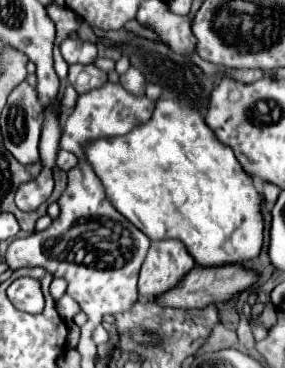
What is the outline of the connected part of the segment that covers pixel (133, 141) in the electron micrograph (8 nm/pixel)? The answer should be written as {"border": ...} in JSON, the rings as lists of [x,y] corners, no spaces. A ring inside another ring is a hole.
{"border":[[[159,99],[153,111],[153,117],[145,123],[135,127],[131,133],[123,135],[123,137],[111,137],[111,139],[97,139],[97,143],[89,143],[85,147],[87,153],[87,161],[93,165],[93,171],[97,173],[97,177],[103,181],[105,185],[105,193],[107,199],[115,205],[115,209],[119,213],[123,213],[135,227],[139,227],[151,241],[161,241],[161,239],[177,239],[181,241],[187,251],[191,253],[191,257],[195,259],[197,265],[201,267],[219,267],[221,263],[241,263],[247,259],[255,259],[261,253],[263,247],[263,215],[261,215],[261,195],[257,193],[255,185],[253,185],[253,177],[249,173],[245,173],[245,169],[241,167],[241,163],[235,159],[233,151],[229,147],[225,147],[215,135],[213,131],[207,127],[207,123],[203,121],[203,117],[199,115],[197,109],[193,107],[185,107],[177,101],[171,99]]]}

